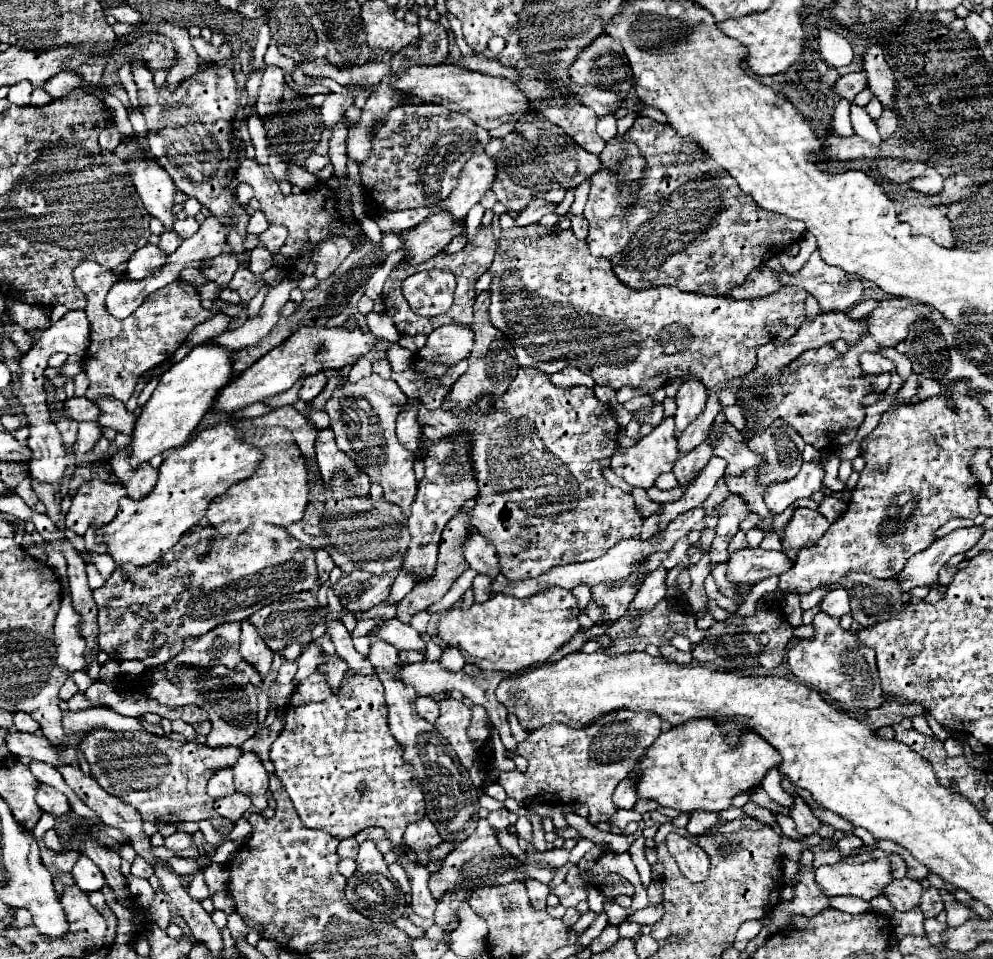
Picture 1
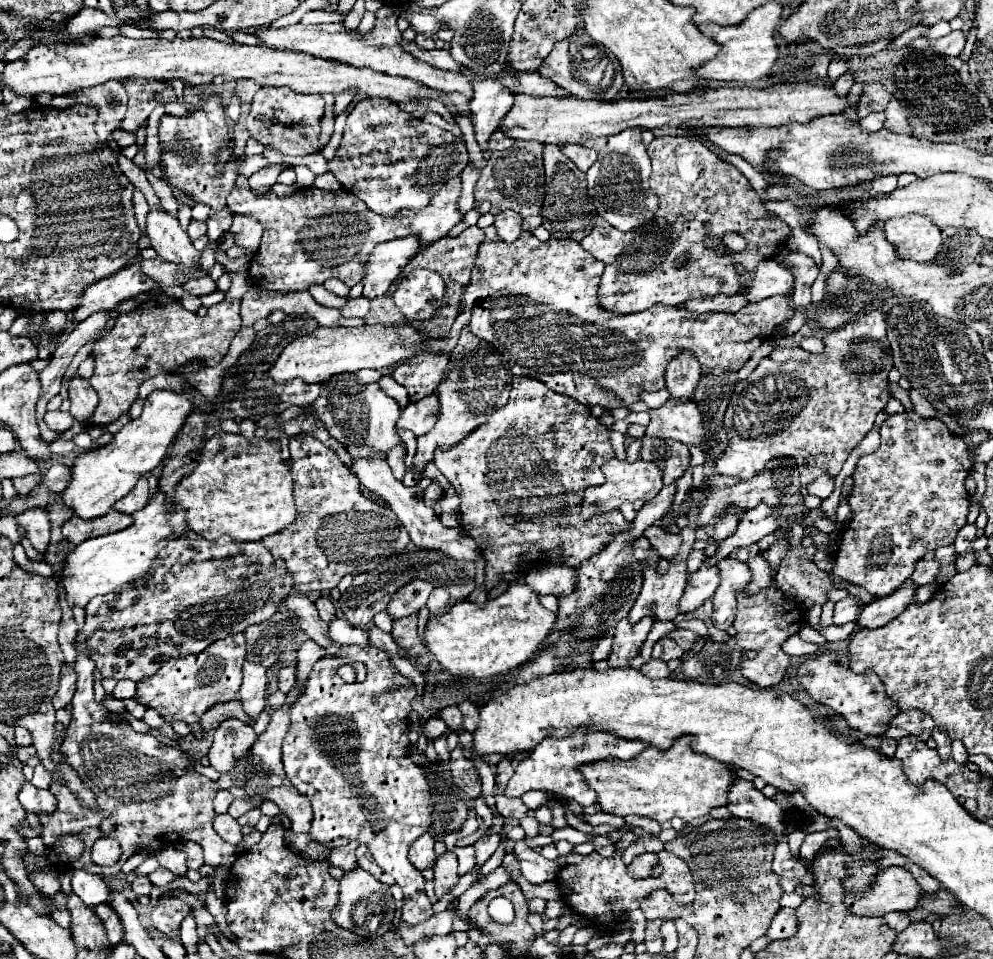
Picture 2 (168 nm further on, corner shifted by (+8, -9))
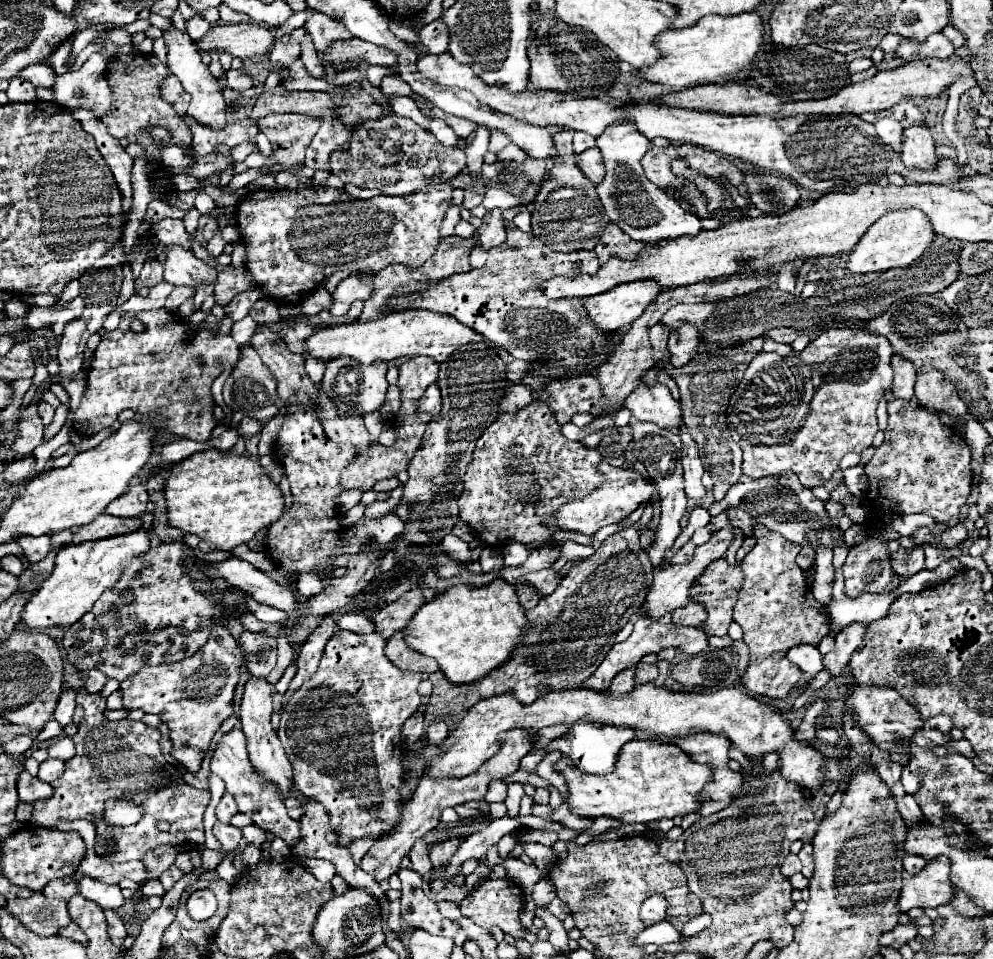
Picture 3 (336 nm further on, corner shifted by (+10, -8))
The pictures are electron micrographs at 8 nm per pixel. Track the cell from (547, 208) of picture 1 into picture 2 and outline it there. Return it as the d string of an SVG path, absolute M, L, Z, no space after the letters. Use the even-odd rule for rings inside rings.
M500 211L496 215L496 221L494 221L498 237L506 243L512 243L518 239L518 235L522 231L520 225L522 225L522 217L518 213L512 213L512 211Z

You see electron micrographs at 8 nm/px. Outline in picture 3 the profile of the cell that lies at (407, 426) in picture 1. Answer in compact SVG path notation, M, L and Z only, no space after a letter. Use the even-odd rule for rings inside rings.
M432 384L424 396L420 398L420 406L418 406L418 414L428 414L432 420L438 418L440 414L440 406L442 406L442 400L440 400L440 390L436 384Z

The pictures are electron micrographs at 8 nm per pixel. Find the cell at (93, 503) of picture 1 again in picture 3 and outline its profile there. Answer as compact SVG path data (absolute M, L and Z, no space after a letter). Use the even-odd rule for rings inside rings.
M110 514L98 516L94 524L86 524L86 528L76 528L72 534L72 542L80 544L86 540L100 540L100 538L110 538L126 532L138 530L140 520L138 518L116 518Z

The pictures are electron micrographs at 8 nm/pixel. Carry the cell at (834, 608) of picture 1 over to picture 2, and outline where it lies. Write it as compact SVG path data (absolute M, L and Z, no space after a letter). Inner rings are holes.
M854 597L840 599L834 607L834 625L846 625L850 621L856 621L856 617L860 613L860 605L862 605L862 601L858 601Z

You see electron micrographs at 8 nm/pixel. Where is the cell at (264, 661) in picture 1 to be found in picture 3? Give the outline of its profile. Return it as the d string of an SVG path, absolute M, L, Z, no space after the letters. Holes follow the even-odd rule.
M250 676L250 680L244 686L242 700L240 700L240 724L242 724L242 732L248 738L250 762L254 762L254 768L258 768L258 772L262 772L262 776L266 776L266 780L278 784L278 788L284 792L284 798L288 798L286 788L290 788L290 784L292 784L292 766L278 740L278 734L270 726L270 716L274 712L272 694L274 694L274 686L270 682L266 682L266 678Z

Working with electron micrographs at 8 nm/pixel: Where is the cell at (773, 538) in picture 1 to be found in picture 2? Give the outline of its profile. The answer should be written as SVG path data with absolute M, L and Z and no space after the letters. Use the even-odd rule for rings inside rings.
M760 555L750 559L748 567L750 567L750 573L752 573L752 581L750 581L748 589L752 593L758 593L760 589L764 589L764 585L770 583L770 567L766 565L766 561Z

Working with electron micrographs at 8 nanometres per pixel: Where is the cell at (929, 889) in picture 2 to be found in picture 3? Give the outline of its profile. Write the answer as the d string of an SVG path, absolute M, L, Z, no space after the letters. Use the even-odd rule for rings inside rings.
M904 856L904 870L906 872L920 872L928 860L922 860L922 856Z

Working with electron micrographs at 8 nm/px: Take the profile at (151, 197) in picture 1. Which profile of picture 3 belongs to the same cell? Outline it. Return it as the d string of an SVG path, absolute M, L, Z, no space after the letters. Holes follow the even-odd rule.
M168 244L164 260L164 280L176 286L196 288L202 282L214 282L216 270L206 262L198 260L192 250L182 248L178 244Z

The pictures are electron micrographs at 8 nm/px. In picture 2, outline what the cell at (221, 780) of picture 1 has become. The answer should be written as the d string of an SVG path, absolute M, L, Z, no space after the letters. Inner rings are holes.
M218 791L216 797L214 797L214 811L216 813L226 813L232 801L234 801L234 797L228 791Z

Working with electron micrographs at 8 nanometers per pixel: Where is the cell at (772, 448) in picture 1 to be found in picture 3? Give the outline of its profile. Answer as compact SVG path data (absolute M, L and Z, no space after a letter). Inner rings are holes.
M782 472L778 476L760 478L756 484L750 484L750 478L742 478L740 482L732 484L726 496L720 502L714 502L708 512L710 516L718 516L722 510L738 508L742 506L750 516L756 518L756 522L764 524L766 528L782 534L786 540L800 544L800 546L812 546L824 544L828 548L834 546L834 540L830 536L830 518L824 512L824 502L814 498L814 494L808 488L802 488L798 484L798 476L794 472Z

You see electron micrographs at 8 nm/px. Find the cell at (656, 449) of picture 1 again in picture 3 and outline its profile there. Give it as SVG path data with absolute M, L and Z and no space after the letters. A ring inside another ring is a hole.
M602 462L600 472L606 476L606 480L600 488L596 488L592 494L584 496L582 500L574 500L574 502L568 502L562 508L558 508L548 518L546 524L556 526L560 530L576 530L582 534L596 534L602 526L616 524L620 518L634 512L640 504L648 502L656 492L656 484L652 480L644 478L642 474L638 474L636 470L616 468L616 466L610 466L608 462Z

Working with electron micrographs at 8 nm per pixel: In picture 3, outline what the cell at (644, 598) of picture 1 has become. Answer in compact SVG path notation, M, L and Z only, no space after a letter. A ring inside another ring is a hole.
M628 666L622 672L618 672L612 678L610 684L610 692L630 692L630 688L634 686L634 676L636 676L636 666Z

